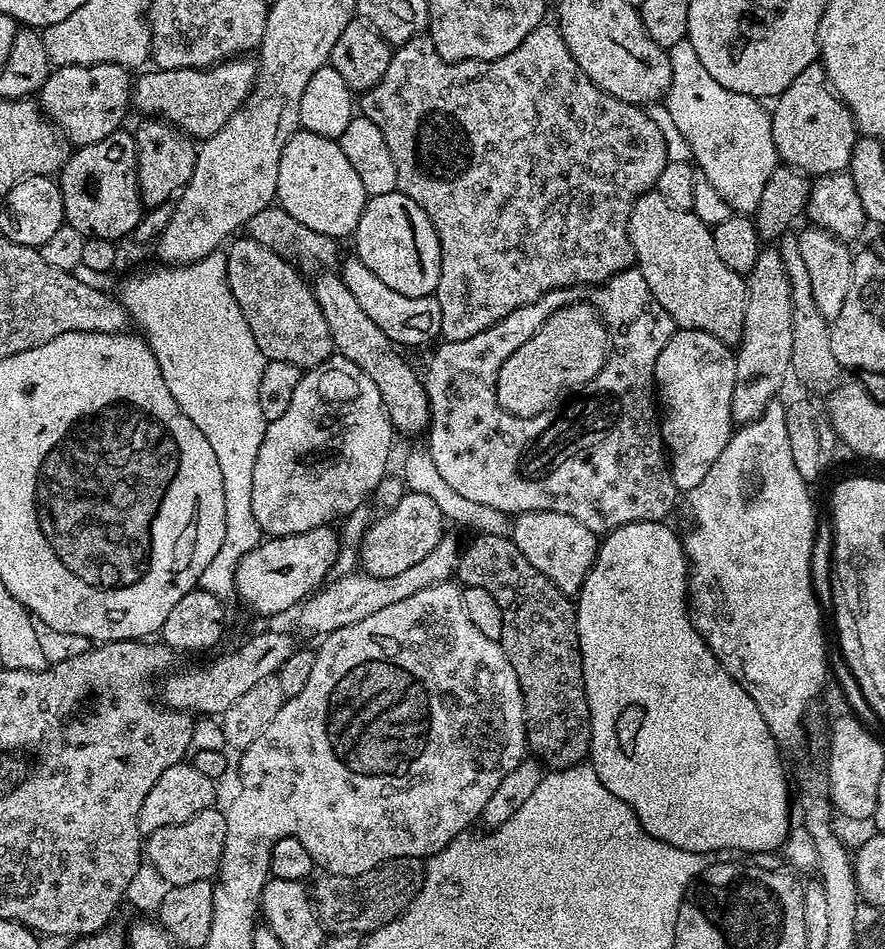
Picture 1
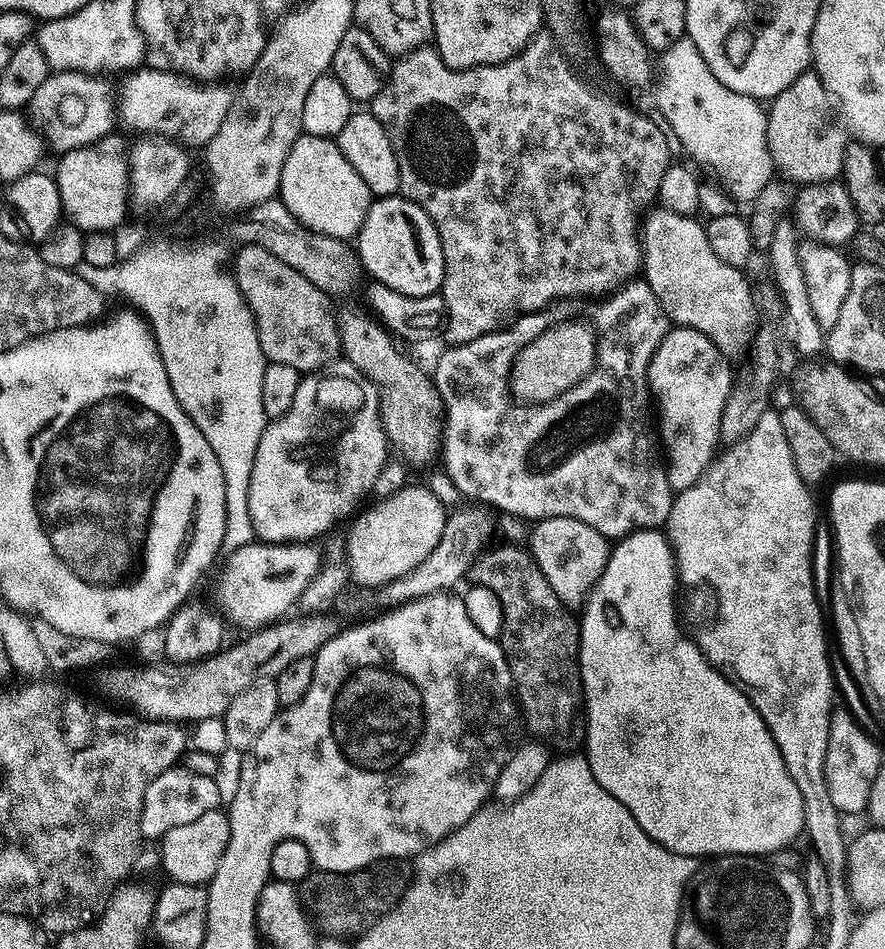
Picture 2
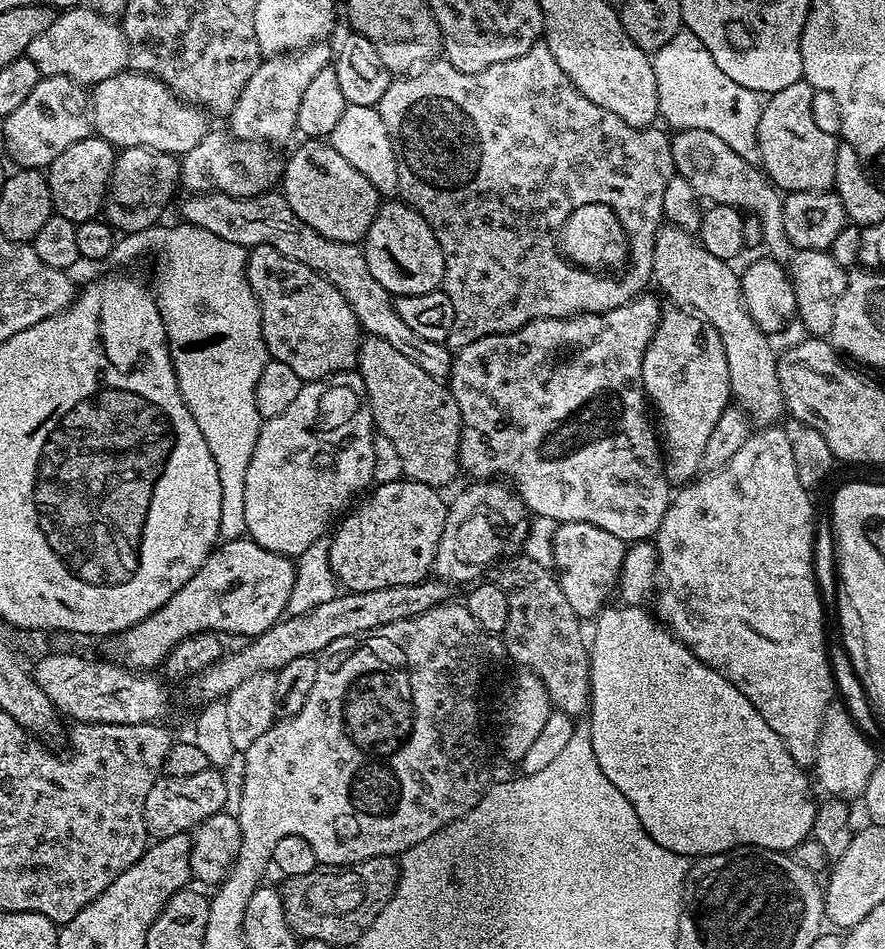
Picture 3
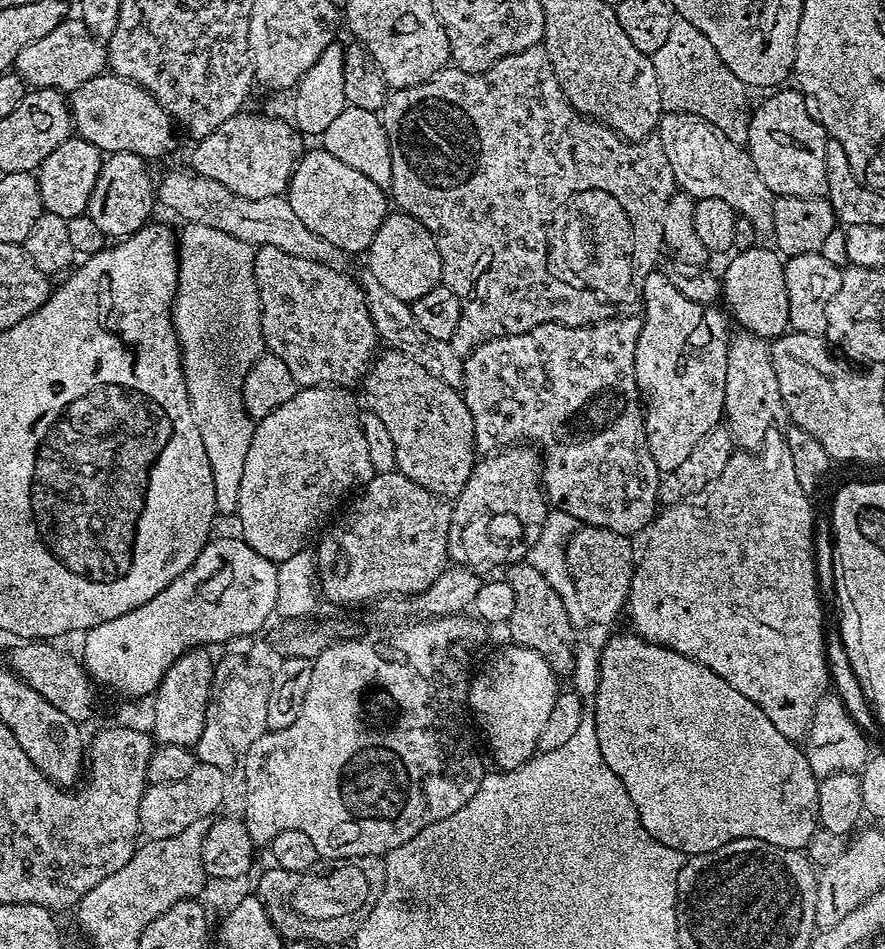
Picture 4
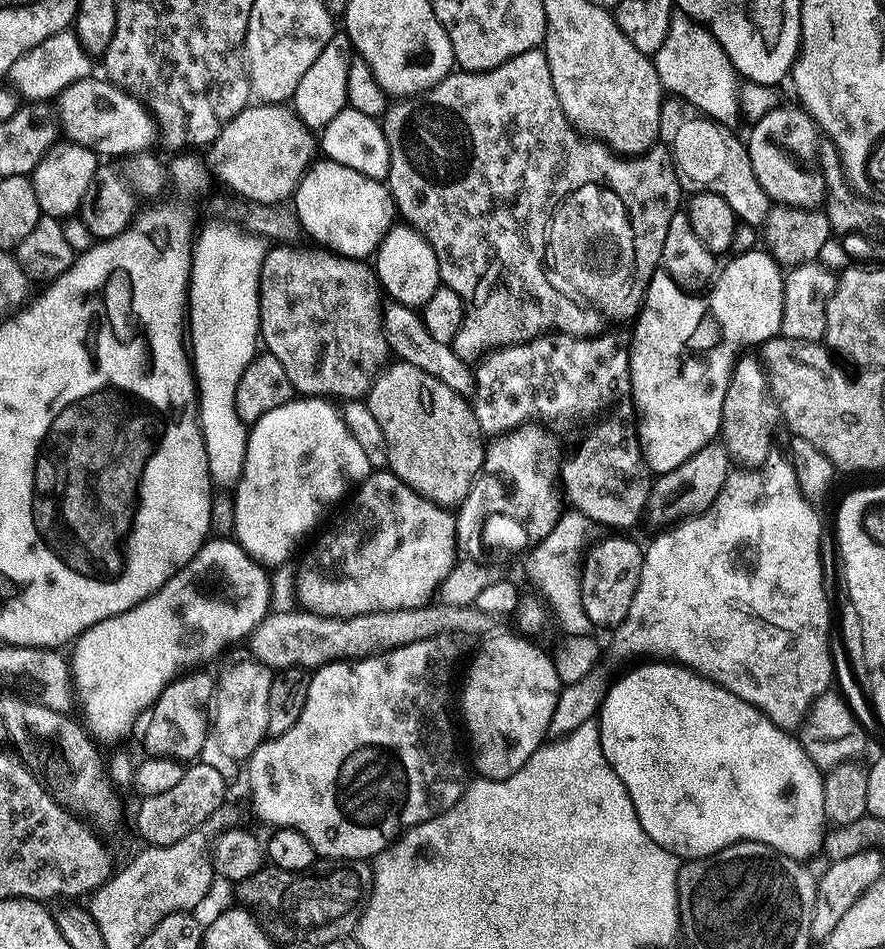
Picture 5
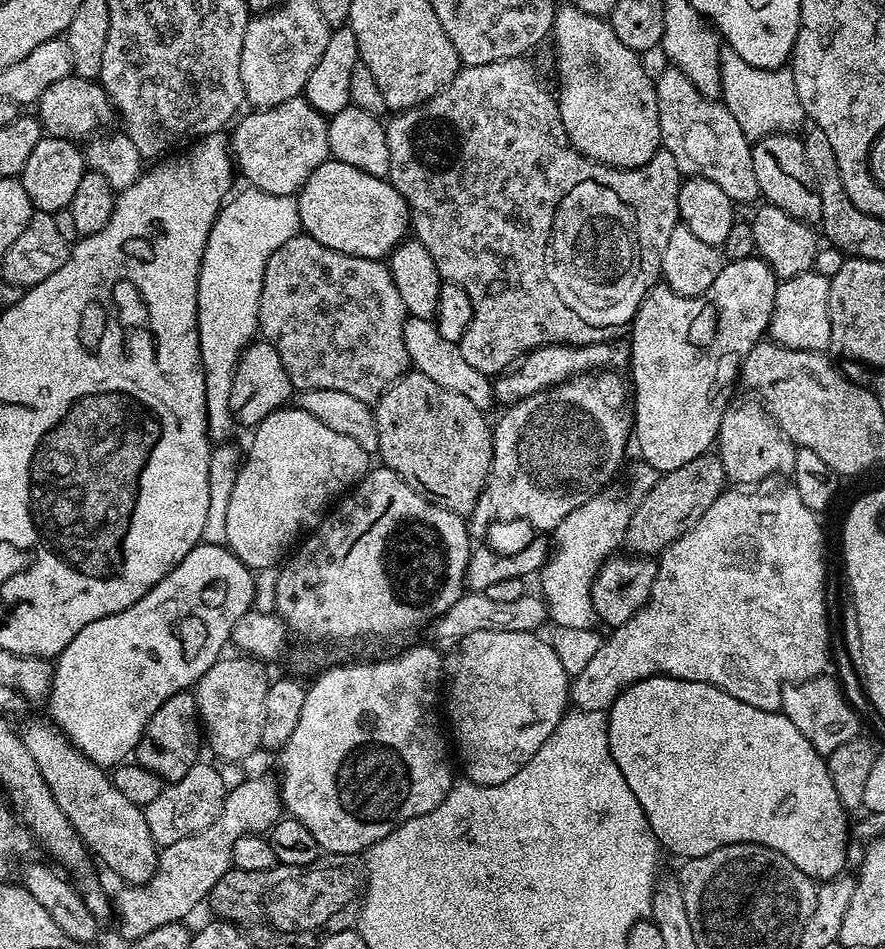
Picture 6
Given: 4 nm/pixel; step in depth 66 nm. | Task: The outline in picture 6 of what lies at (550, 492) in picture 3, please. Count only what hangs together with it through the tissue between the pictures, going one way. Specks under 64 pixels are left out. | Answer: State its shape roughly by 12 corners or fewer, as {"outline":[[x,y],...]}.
{"outline":[[620,342],[547,344],[495,377],[511,406],[574,376],[620,370]]}

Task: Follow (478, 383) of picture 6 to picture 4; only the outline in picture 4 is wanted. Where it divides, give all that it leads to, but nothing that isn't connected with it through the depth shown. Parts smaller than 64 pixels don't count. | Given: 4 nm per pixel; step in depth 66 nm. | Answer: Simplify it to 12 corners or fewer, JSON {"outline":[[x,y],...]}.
{"outline":[[374,279],[363,285],[377,337],[459,389],[464,362],[430,338],[409,301]]}

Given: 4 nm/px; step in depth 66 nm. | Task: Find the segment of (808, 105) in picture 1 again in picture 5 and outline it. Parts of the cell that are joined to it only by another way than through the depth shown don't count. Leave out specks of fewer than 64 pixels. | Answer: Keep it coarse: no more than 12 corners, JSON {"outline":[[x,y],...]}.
{"outline":[[777,106],[746,136],[769,201],[819,209],[818,129]]}

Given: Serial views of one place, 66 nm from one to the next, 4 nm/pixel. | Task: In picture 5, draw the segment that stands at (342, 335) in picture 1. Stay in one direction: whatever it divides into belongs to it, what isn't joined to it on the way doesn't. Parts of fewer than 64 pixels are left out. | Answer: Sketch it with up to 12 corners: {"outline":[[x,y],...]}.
{"outline":[[392,362],[366,403],[388,468],[441,508],[470,494],[486,436],[450,386]]}

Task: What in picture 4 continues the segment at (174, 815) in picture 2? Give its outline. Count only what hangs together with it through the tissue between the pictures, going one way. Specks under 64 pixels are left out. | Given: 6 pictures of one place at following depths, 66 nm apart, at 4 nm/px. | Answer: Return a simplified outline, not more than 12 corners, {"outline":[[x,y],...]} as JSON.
{"outline":[[198,762],[179,782],[145,787],[141,833],[174,838],[211,821],[225,772]]}

